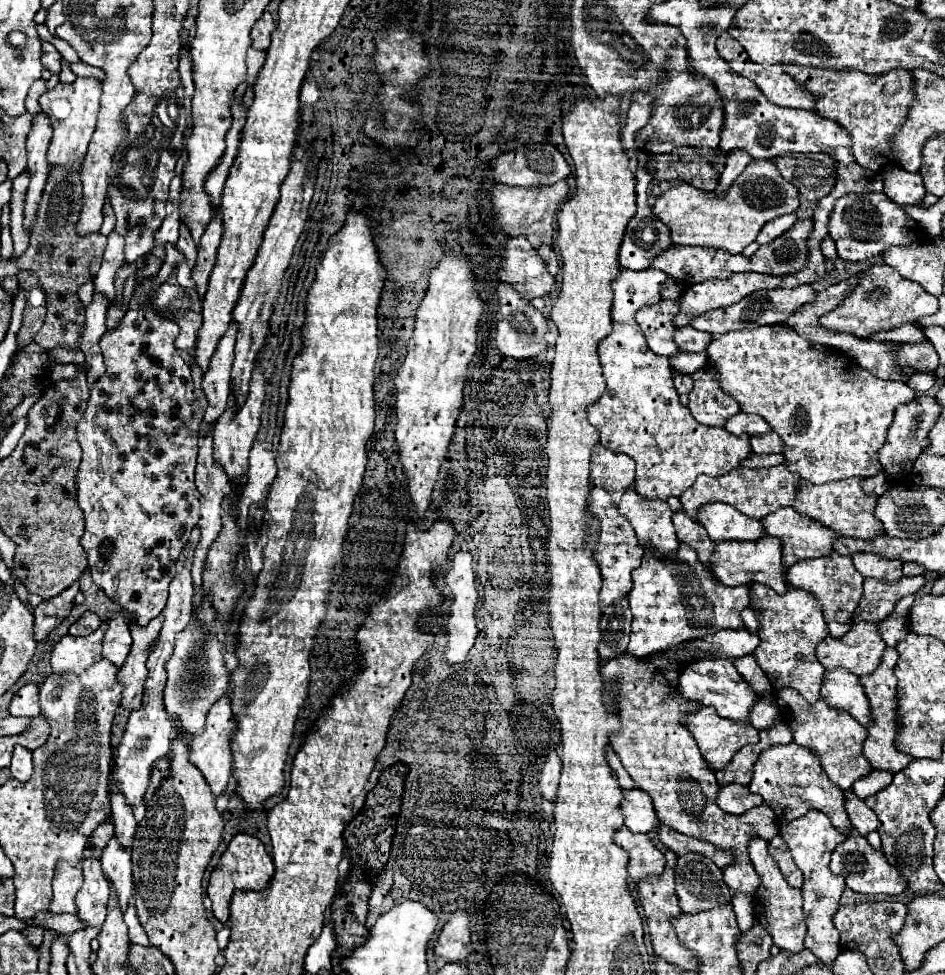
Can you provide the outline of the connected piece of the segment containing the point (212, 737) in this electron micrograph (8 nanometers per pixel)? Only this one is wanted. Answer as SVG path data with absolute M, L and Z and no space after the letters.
M227 692L219 702L215 702L211 706L203 734L199 734L191 740L191 756L189 758L203 772L203 776L209 782L215 796L219 796L227 788L227 782L231 776L231 736L235 736L235 716L231 712L229 694L231 692Z

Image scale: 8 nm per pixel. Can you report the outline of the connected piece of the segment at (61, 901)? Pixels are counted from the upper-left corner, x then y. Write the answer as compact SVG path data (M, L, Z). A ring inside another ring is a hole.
M59 862L57 874L53 880L53 900L49 910L55 914L73 914L75 912L75 894L83 884L81 866L69 866Z

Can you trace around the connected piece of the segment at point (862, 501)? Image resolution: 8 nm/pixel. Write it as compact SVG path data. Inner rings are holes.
M785 464L775 466L775 468L745 468L737 466L729 474L711 478L711 476L699 476L695 484L681 494L681 504L683 510L689 518L695 518L699 514L699 508L705 504L713 502L723 502L739 512L753 516L753 518L763 518L771 512L775 512L781 506L793 506L797 512L807 514L827 528L835 530L841 536L851 536L851 538L861 538L861 540L873 540L875 536L883 536L883 524L875 520L875 504L879 496L867 494L863 490L863 480L861 476L839 480L839 482L829 482L823 486L811 484L795 472L791 472Z

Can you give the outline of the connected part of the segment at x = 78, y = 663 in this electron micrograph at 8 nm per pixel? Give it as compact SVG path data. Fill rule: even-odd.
M101 620L101 626L85 636L85 638L77 638L77 636L63 636L51 654L51 670L55 674L63 674L63 672L85 672L91 664L99 662L101 656L101 642L107 630L107 620Z

